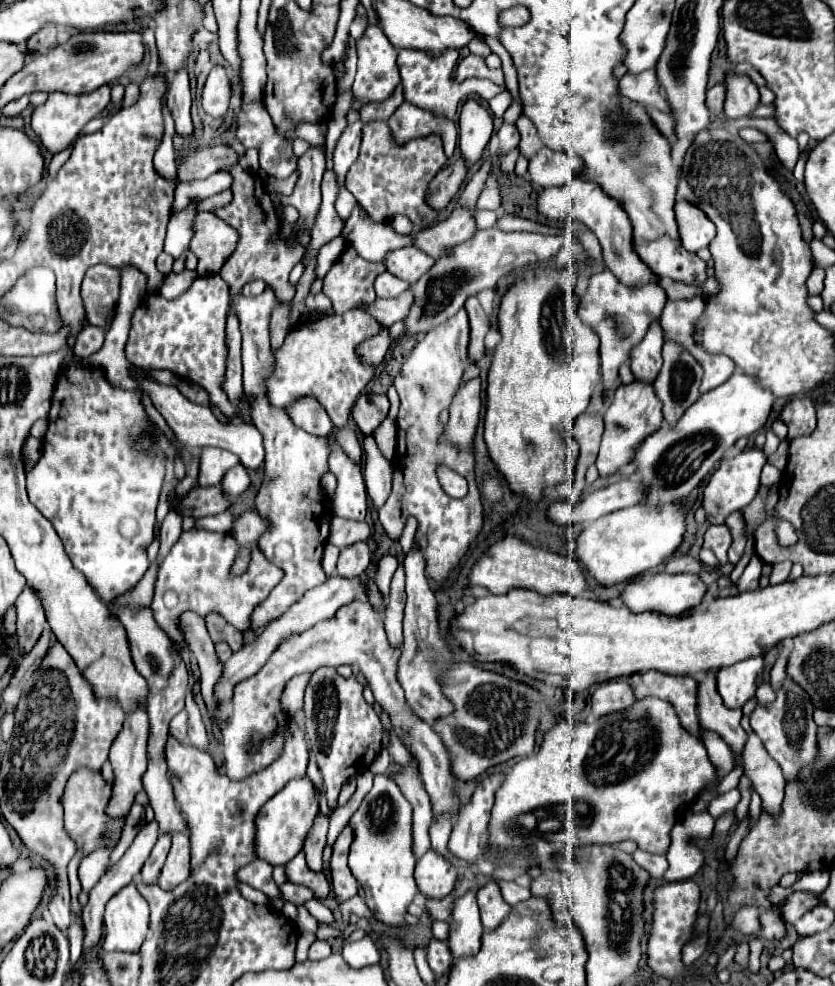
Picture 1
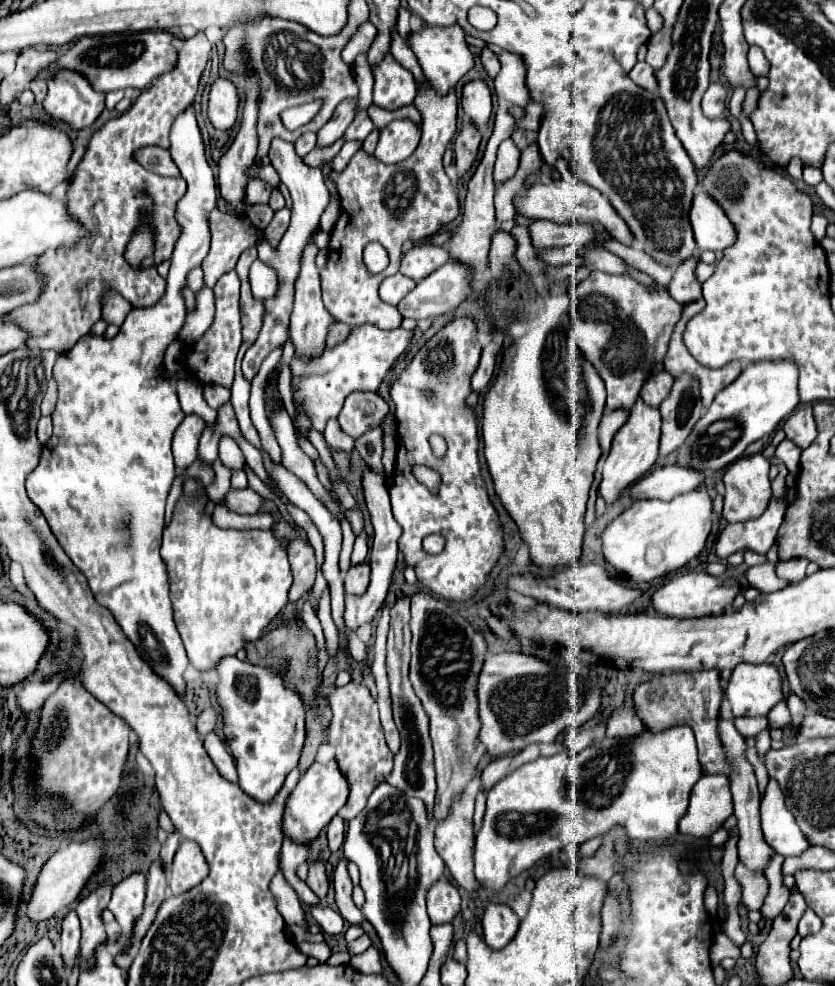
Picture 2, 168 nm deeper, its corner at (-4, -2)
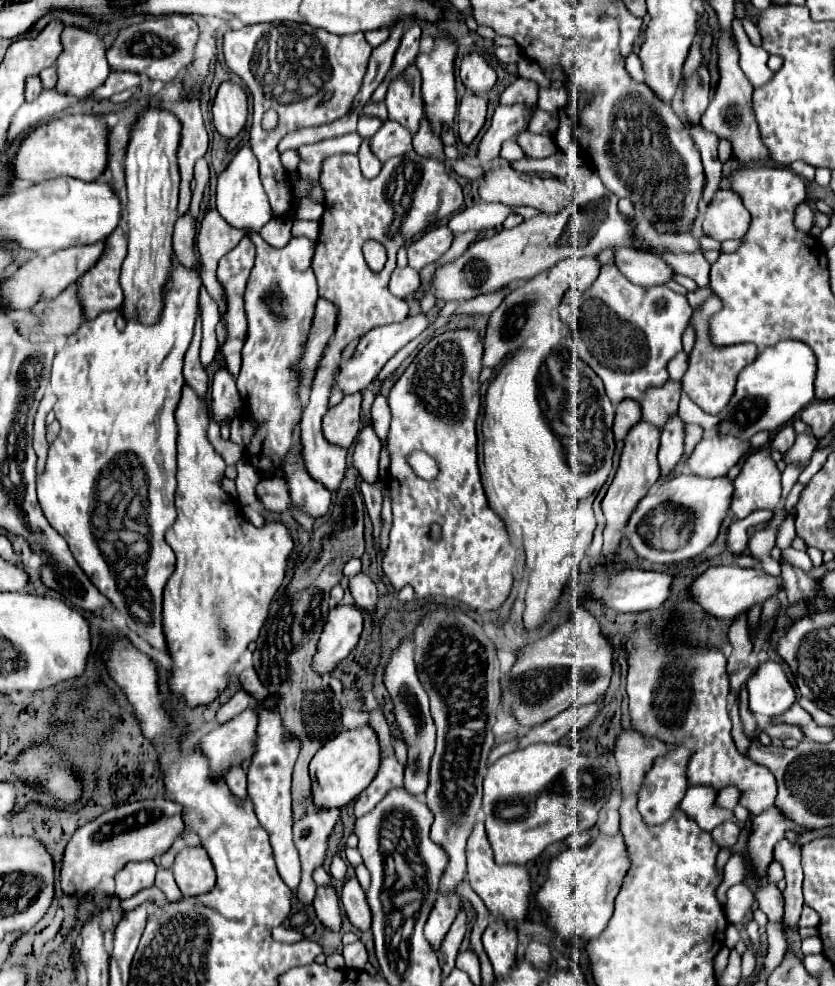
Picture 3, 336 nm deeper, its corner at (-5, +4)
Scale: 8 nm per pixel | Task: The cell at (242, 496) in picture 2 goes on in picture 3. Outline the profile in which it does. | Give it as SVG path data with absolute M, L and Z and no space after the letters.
M274 475L270 479L262 479L256 487L260 503L276 513L282 513L290 507L290 493L288 493L288 483L284 475Z

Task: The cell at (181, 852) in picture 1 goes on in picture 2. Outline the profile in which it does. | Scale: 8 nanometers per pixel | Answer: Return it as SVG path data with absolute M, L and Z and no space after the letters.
M181 841L173 863L171 863L171 877L169 877L169 889L173 895L185 893L191 887L199 885L209 873L207 861L195 841Z

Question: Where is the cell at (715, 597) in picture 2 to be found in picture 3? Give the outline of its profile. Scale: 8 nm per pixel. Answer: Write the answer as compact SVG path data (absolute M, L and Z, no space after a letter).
M718 565L718 567L710 567L708 571L704 571L694 581L690 591L692 591L692 599L700 603L704 611L712 613L714 617L736 619L740 613L750 611L754 605L764 605L768 597L774 597L780 591L784 591L784 581L782 577L772 577L764 573L762 569L742 569L738 565L730 565L730 567Z

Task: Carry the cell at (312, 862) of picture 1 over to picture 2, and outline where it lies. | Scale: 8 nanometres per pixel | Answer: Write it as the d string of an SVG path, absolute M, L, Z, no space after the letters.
M317 859L309 865L309 875L307 875L307 885L313 889L315 895L325 897L327 895L327 875L325 875L325 861Z

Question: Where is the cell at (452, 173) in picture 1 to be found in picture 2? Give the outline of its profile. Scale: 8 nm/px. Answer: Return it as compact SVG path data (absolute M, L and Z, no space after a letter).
M463 123L457 139L455 139L455 165L457 165L457 179L461 179L475 163L479 151L479 131L471 123Z

